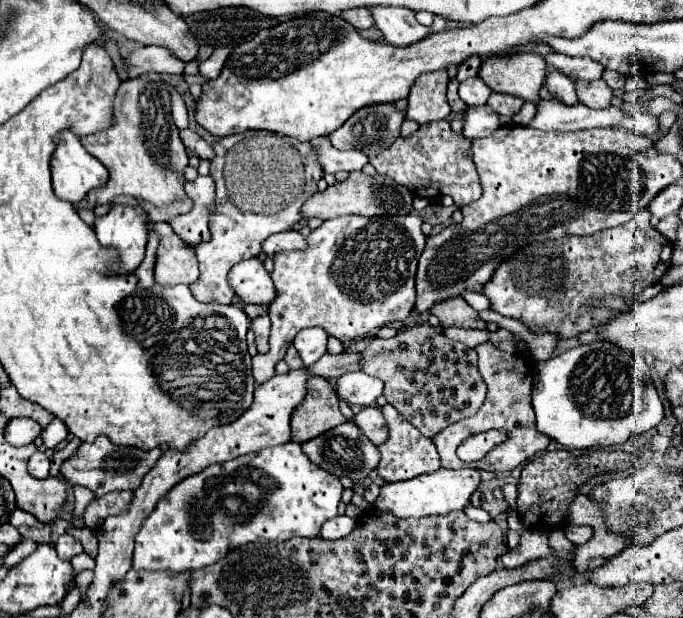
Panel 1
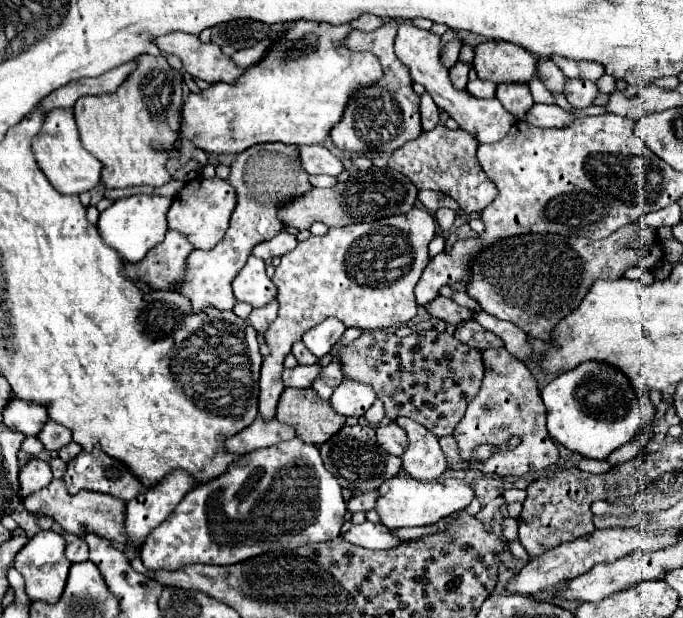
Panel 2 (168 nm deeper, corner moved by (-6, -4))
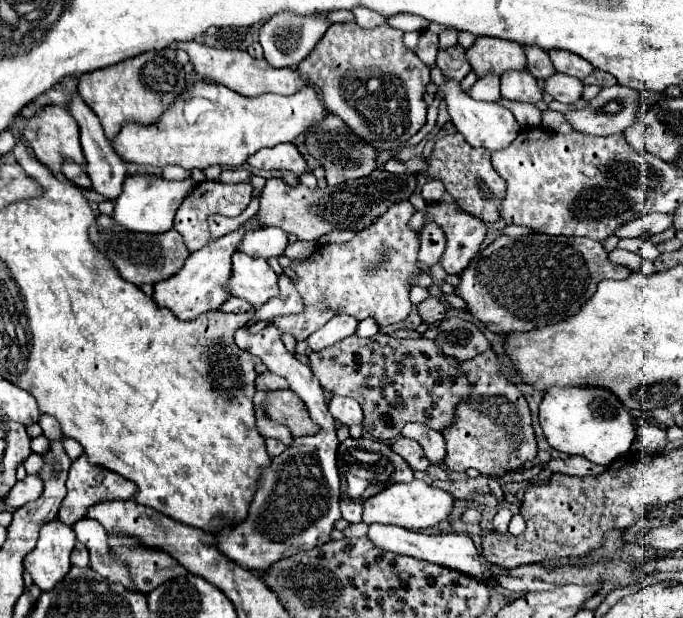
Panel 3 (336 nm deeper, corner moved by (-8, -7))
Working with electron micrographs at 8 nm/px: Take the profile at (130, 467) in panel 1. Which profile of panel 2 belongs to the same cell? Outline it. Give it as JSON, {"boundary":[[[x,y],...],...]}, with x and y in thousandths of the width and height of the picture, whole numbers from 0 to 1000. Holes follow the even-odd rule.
{"boundary":[[[143,718],[135,725],[135,731],[117,731],[108,744],[100,748],[97,767],[94,767],[94,780],[100,796],[111,799],[114,793],[138,793],[138,796],[149,796],[158,803],[167,803],[173,809],[193,809],[196,803],[202,803],[205,796],[214,796],[214,783],[208,783],[184,751],[179,751],[170,741],[161,741],[155,731],[149,731],[149,725],[143,725]]]}

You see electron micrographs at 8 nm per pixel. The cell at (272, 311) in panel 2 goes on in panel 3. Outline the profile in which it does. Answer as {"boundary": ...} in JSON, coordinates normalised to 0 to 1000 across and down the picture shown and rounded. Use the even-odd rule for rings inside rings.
{"boundary":[[[419,442],[407,448],[407,461],[410,461],[410,477],[404,477],[389,494],[384,494],[375,503],[372,519],[398,519],[410,510],[428,510],[445,500],[445,487],[439,484],[439,474],[433,471],[433,464],[428,464],[428,451]]]}

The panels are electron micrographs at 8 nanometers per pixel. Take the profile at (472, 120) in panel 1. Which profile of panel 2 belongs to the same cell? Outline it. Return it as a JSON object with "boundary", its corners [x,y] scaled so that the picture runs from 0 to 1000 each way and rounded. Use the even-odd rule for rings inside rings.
{"boundary":[[[583,29],[580,39],[583,39],[583,55],[580,55],[577,81],[580,81],[583,97],[600,113],[603,129],[615,133],[624,142],[624,149],[633,155],[633,162],[641,168],[641,175],[653,178],[673,201],[673,207],[682,210],[685,217],[691,217],[703,233],[735,227],[741,220],[744,207],[753,201],[750,184],[741,181],[738,172],[726,159],[700,162],[700,159],[688,155],[685,149],[673,149],[662,139],[662,133],[656,126],[656,113],[644,100],[644,58],[641,55],[609,45],[603,39],[603,32]]]}

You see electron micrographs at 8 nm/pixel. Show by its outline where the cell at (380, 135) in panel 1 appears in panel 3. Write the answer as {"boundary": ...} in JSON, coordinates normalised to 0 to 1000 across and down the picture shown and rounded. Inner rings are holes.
{"boundary":[[[518,34],[489,37],[463,79],[439,99],[436,115],[471,147],[474,173],[551,241],[594,231],[624,199],[627,170],[618,154],[630,134],[630,112],[592,76],[589,50],[565,37],[548,47],[530,47]]]}

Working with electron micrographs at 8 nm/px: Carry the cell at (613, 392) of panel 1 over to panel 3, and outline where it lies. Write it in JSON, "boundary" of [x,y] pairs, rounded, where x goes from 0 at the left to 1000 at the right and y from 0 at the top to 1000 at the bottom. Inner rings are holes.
{"boundary":[[[808,626],[802,629],[791,652],[788,678],[791,678],[791,691],[805,723],[811,723],[814,730],[832,733],[832,736],[852,736],[876,752],[893,752],[902,739],[919,733],[931,707],[925,678],[919,665],[914,662],[914,655],[893,633],[876,629],[876,626]]]}

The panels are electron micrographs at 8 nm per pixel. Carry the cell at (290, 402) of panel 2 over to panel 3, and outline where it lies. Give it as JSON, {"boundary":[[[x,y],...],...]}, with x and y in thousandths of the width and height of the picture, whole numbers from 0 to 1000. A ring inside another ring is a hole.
{"boundary":[[[425,629],[395,633],[392,646],[387,646],[387,659],[389,672],[404,684],[419,688],[430,707],[460,704],[469,697],[469,691],[451,675],[451,665],[439,642]]]}

